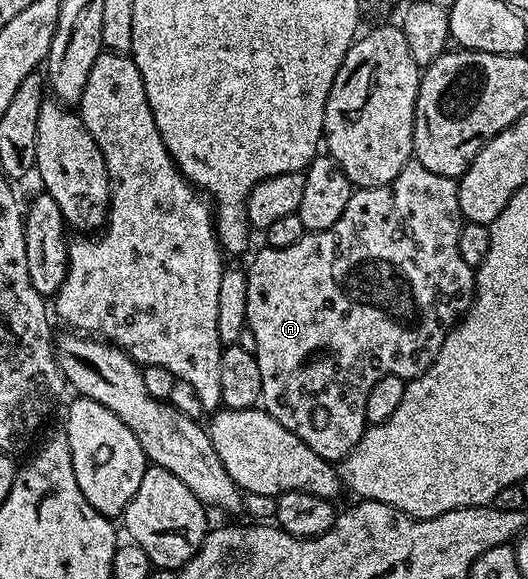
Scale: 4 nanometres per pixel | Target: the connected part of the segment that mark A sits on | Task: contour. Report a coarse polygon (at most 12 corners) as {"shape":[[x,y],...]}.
{"shape":[[417,161],[246,268],[265,410],[341,461],[475,298]]}

